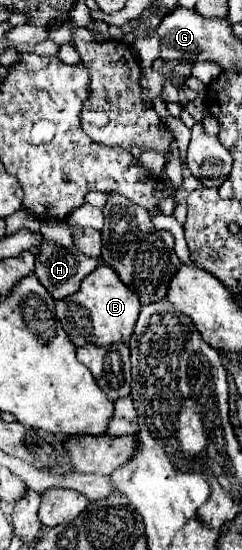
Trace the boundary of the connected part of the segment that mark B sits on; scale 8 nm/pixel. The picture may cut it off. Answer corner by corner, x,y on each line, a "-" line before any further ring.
98,265
94,273
90,273
76,295
68,299
60,299
56,303
56,315
76,347
94,343
94,345
112,345
112,343
126,343
134,331
136,319
140,313
138,295
130,291
116,275
114,269
106,265

